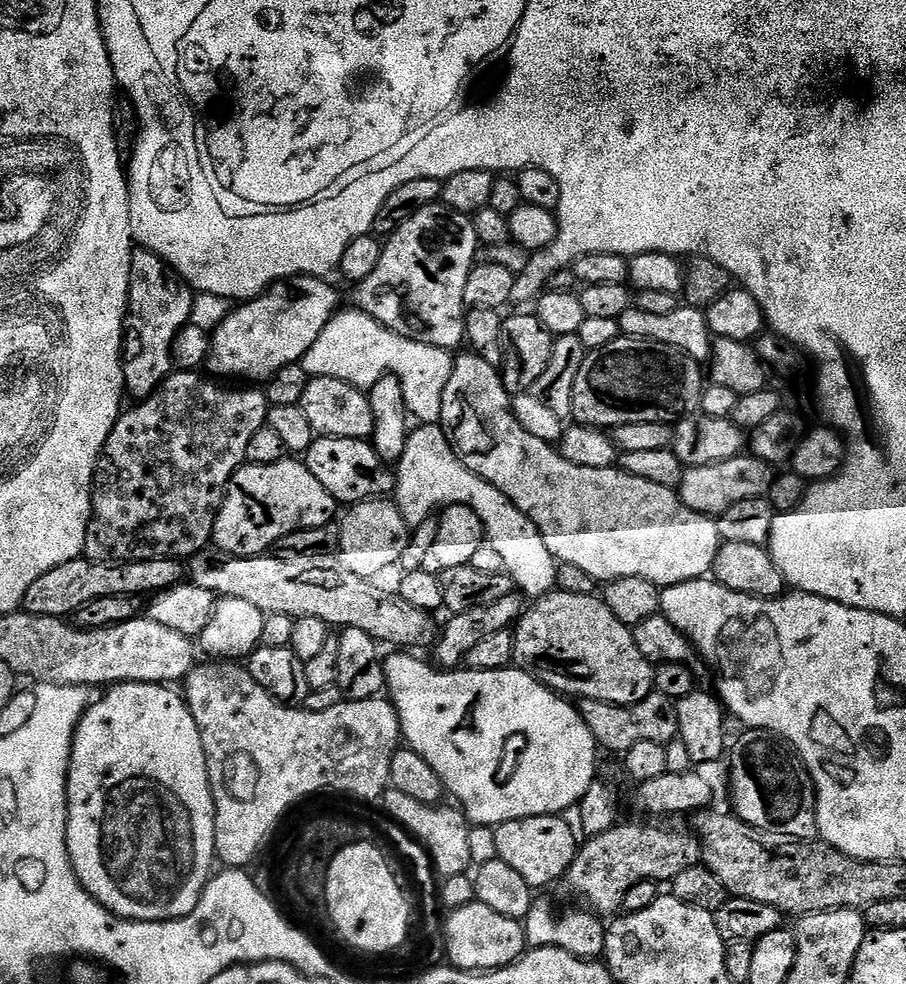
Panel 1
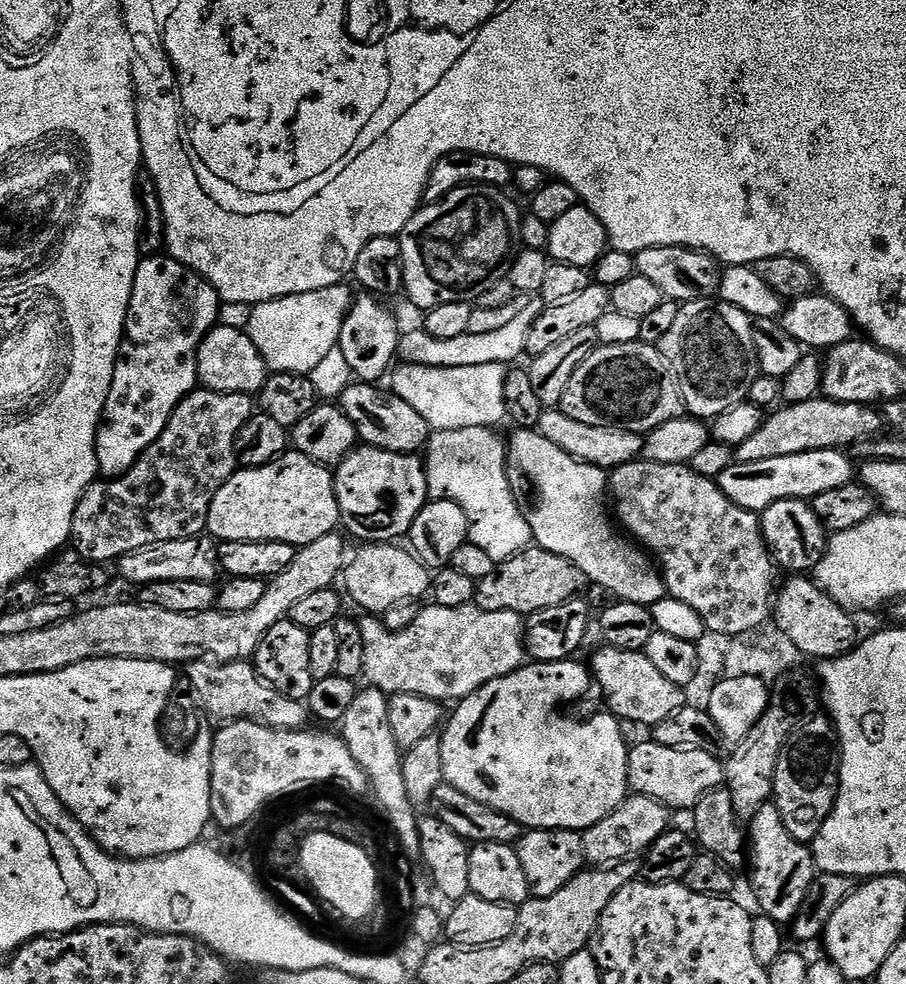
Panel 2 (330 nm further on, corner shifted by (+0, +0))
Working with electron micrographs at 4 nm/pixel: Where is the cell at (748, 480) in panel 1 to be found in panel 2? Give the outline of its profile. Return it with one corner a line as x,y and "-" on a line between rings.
838,448
826,450
810,450
806,454
786,454
782,458
765,458
763,462
746,462
745,464
733,463
718,478
720,489
738,506
757,514
766,511
774,502
779,500
806,500
824,493
826,490
834,490
843,484
851,484
854,480
854,464
848,461
847,451

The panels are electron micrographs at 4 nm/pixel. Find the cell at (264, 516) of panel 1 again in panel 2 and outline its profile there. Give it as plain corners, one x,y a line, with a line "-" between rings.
289,450
261,468
237,470
214,494
206,532
220,542
273,540
303,546
333,535
339,524
333,473
301,452

